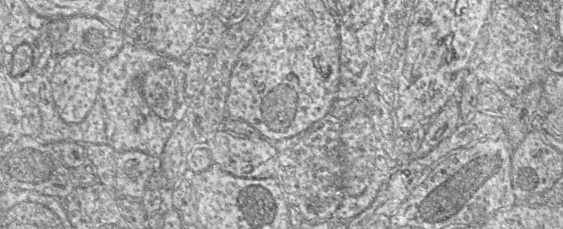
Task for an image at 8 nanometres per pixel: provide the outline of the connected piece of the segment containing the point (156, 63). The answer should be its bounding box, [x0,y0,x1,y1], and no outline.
[98,40,179,157]

